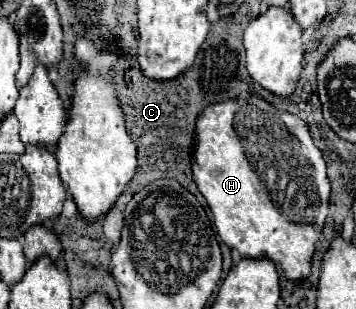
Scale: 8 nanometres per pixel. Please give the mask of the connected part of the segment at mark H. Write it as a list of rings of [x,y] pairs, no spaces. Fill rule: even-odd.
[[[252,96],[250,100],[244,100],[244,98],[236,98],[236,100],[230,100],[230,102],[224,102],[224,104],[210,104],[202,114],[200,114],[200,120],[196,122],[196,148],[194,148],[194,182],[200,190],[200,194],[206,198],[212,214],[214,214],[214,224],[216,224],[216,230],[218,230],[218,236],[222,238],[222,242],[236,250],[242,258],[268,258],[272,260],[276,266],[280,266],[280,270],[284,272],[284,276],[292,282],[298,282],[298,280],[304,280],[310,276],[310,270],[312,270],[312,256],[314,256],[314,250],[316,250],[316,242],[320,238],[320,232],[324,228],[324,222],[326,222],[326,216],[328,216],[328,198],[330,198],[330,180],[326,176],[326,162],[320,154],[320,150],[314,146],[312,142],[312,134],[308,132],[308,126],[294,114],[286,114],[286,112],[280,112],[276,110],[272,104],[268,104],[266,100],[262,98],[256,98]]]

